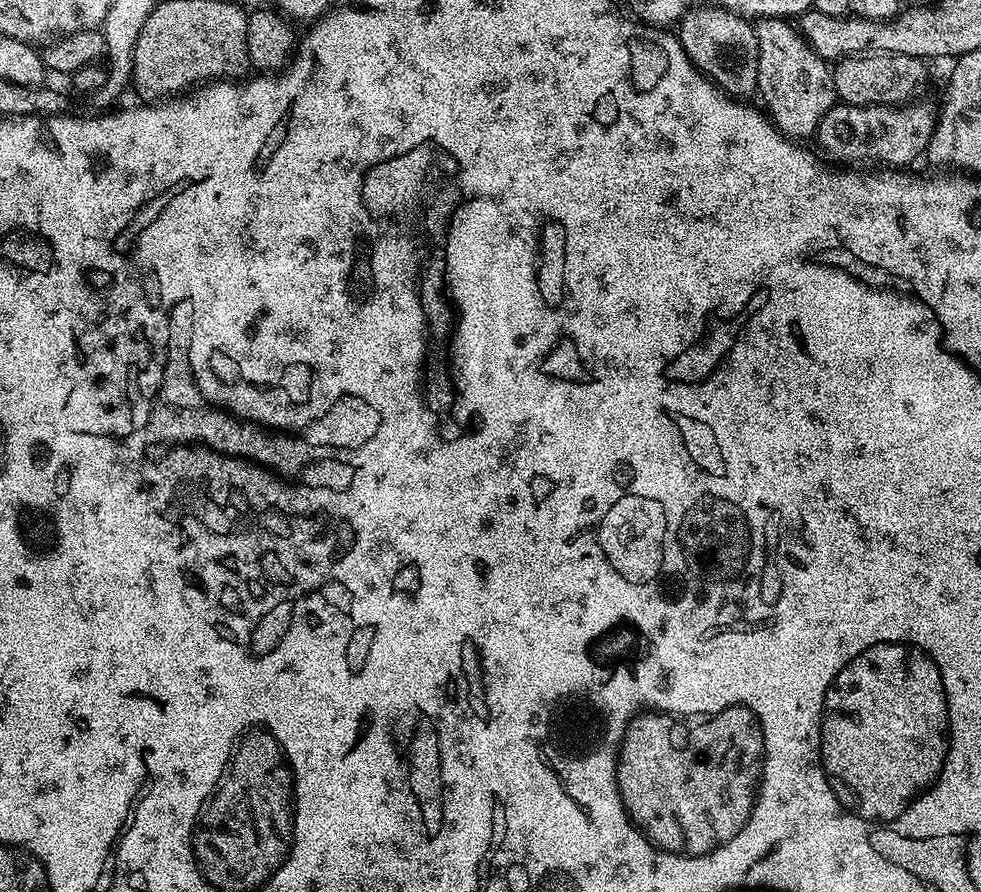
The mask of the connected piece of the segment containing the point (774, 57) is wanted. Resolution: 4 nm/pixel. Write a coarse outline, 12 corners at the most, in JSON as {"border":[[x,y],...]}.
{"border":[[760,18],[758,96],[808,142],[837,103],[832,68],[784,18]]}

